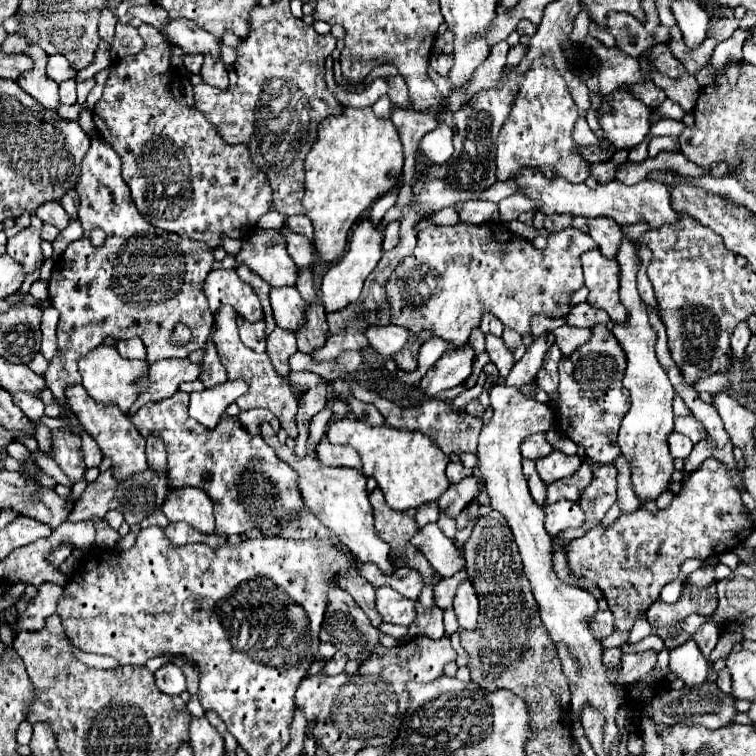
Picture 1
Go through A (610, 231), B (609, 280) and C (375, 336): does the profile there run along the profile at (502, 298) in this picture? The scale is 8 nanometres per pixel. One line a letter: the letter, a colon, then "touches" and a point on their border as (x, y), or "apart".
A: touches (593, 239)
B: touches (581, 263)
C: touches (413, 331)

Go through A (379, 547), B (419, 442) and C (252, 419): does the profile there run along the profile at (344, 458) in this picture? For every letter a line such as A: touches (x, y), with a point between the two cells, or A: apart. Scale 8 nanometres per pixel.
A: touches (330, 464)
B: touches (349, 446)
C: apart

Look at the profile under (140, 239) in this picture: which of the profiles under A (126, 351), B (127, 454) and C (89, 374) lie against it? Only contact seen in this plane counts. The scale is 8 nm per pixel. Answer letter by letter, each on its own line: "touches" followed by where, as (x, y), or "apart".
A: touches (142, 343)
B: touches (70, 406)
C: touches (79, 359)

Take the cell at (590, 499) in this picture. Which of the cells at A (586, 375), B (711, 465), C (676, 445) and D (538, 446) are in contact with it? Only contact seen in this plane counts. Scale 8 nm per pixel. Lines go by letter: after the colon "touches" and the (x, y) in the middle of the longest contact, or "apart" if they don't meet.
A: touches (602, 463)
B: touches (586, 532)
C: apart
D: apart

